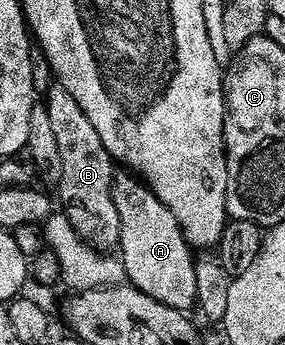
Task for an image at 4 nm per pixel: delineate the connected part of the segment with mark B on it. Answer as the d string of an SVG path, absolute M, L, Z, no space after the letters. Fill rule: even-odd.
M54 85L50 96L44 100L44 106L48 117L52 117L56 145L64 161L64 173L60 184L62 203L66 206L63 207L64 214L68 217L72 229L76 229L76 233L88 246L103 253L113 252L122 242L120 209L116 209L114 200L115 160L110 158L110 151L104 145L104 141L100 141L96 125L88 121L88 113L84 113L84 109L76 105L76 97L72 97L68 89Z

